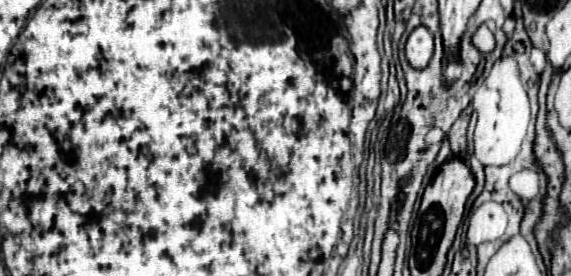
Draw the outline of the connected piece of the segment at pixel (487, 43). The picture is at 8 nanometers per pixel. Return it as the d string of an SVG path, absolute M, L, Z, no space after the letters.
M480 25L478 31L472 37L472 43L474 43L476 49L488 53L488 51L494 49L494 33L488 33L488 27L486 25Z

